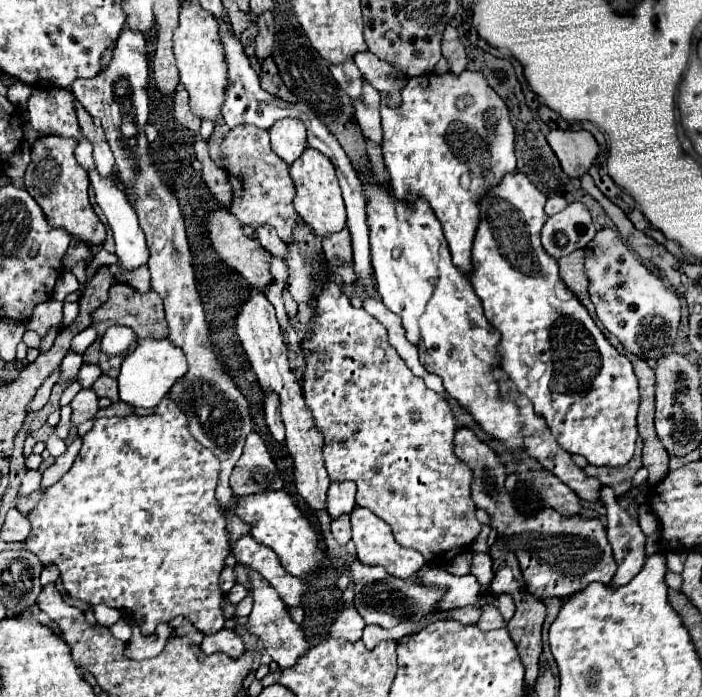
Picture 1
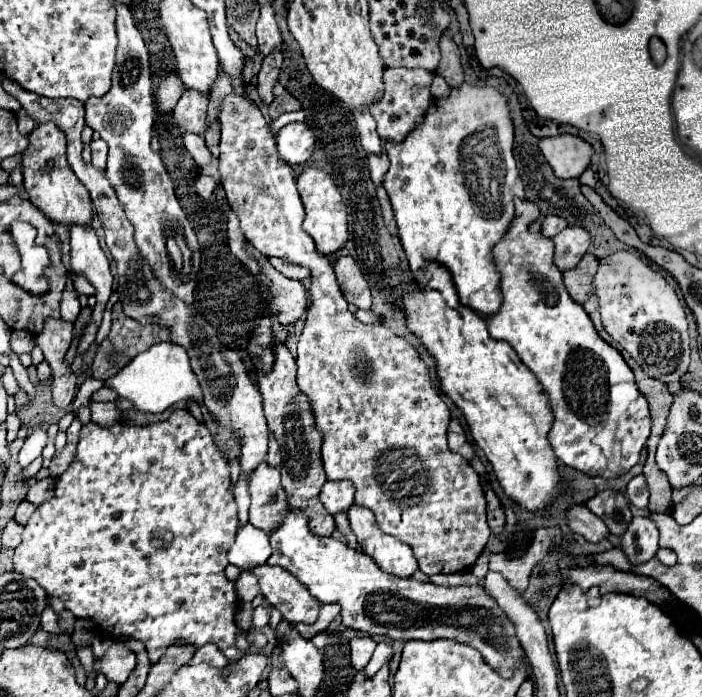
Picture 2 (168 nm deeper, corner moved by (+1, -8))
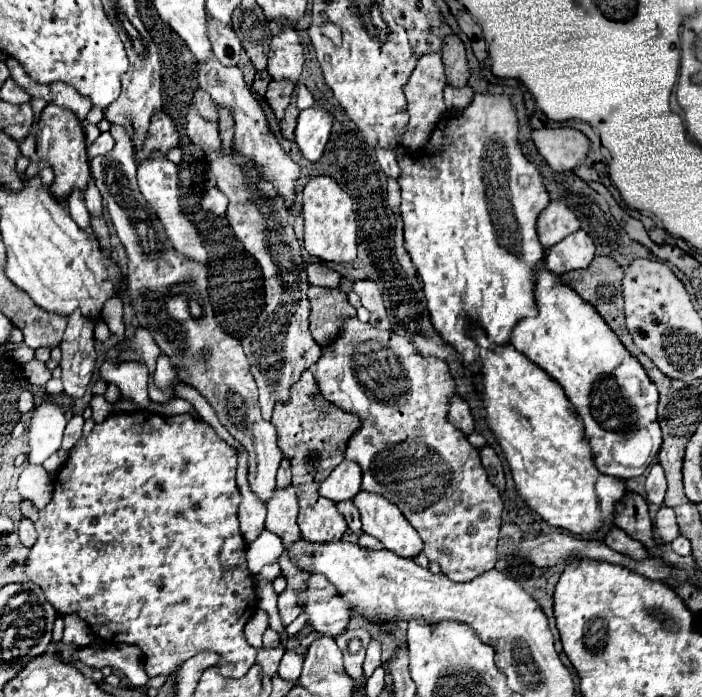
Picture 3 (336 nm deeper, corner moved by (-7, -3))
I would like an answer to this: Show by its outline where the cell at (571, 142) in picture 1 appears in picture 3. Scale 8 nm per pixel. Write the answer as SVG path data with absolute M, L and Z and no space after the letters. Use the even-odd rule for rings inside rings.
M574 128L534 130L532 140L542 158L556 172L574 170L588 156L590 150L590 140L580 130Z

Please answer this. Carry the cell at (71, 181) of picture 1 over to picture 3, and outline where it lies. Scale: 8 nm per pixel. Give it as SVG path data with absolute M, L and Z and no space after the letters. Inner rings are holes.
M46 106L38 124L34 126L36 136L36 154L42 162L48 162L54 170L54 182L50 192L56 200L66 202L74 190L84 190L88 186L90 168L88 168L88 154L86 154L86 136L82 126L76 122L76 116L68 108L60 106Z

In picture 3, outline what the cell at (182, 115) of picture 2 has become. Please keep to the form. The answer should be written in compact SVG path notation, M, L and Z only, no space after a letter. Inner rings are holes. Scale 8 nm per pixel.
M196 90L194 94L194 108L210 122L218 120L218 106L214 104L214 100L204 92L204 90Z

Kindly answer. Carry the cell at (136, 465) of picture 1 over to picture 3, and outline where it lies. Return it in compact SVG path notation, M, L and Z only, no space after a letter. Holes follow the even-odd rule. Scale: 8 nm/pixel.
M110 414L104 422L94 424L88 438L82 438L72 450L70 460L64 462L58 476L54 478L54 494L46 508L40 510L40 518L34 524L38 532L36 544L30 548L24 572L26 576L38 584L46 600L56 608L58 614L76 612L82 620L88 622L94 634L112 642L112 644L136 644L144 654L144 668L148 676L170 674L178 664L192 658L202 650L212 650L220 654L218 670L228 678L240 678L248 672L248 668L256 662L256 648L252 648L244 638L244 626L250 616L256 612L256 592L254 580L246 566L246 540L238 530L238 506L242 502L242 494L236 486L236 452L228 446L210 424L194 418L192 414L178 416L158 416L158 414Z

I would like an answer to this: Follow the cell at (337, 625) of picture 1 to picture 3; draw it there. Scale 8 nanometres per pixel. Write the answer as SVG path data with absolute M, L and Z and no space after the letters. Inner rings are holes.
M372 640L366 648L366 660L364 660L364 676L368 678L374 668L378 668L382 664L382 648L380 648L380 642L378 640Z

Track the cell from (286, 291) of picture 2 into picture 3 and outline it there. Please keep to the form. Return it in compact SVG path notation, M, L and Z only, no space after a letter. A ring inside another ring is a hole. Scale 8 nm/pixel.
M310 286L308 302L312 306L310 332L320 346L328 344L332 336L336 336L336 330L340 328L340 322L344 318L356 314L356 310L348 304L346 294L336 288Z

